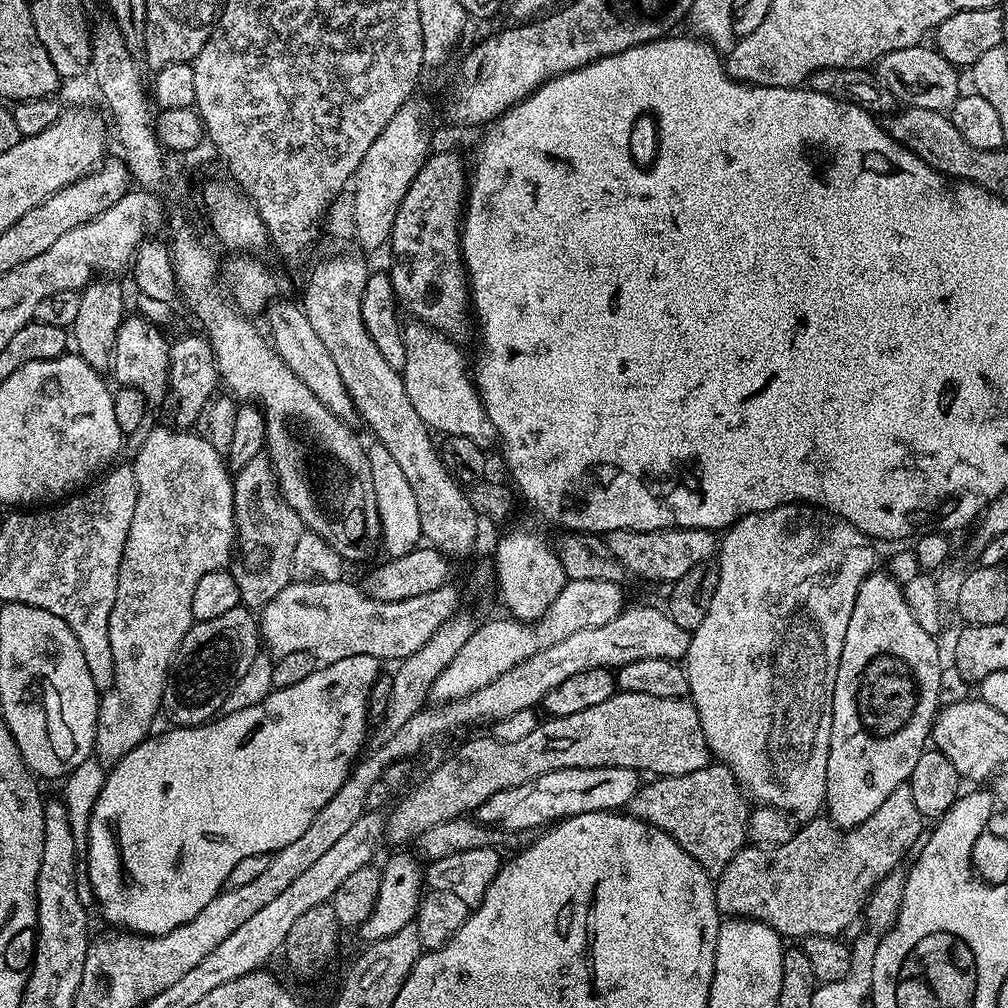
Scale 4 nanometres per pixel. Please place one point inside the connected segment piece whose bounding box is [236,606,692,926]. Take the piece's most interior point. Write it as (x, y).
(635, 633)

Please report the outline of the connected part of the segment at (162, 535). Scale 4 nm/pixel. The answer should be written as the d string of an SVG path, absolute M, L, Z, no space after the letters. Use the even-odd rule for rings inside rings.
M156 428L147 433L145 442L136 458L131 461L130 467L136 479L136 501L134 502L134 518L130 522L130 534L126 538L126 546L122 554L122 560L118 566L118 582L114 594L114 606L110 610L108 622L108 634L110 636L110 654L114 664L114 675L110 687L101 695L100 709L96 719L96 746L95 755L104 762L115 762L121 760L134 746L138 746L143 740L147 740L153 731L152 723L156 720L156 712L161 711L164 699L164 684L168 681L168 673L172 667L172 657L175 656L180 645L177 637L185 636L192 629L194 623L190 602L194 602L194 586L198 586L202 574L210 574L210 570L219 568L227 569L234 555L236 543L236 519L234 518L234 494L232 493L233 473L230 471L225 457L210 443L207 435L195 436L192 430L178 430L182 432L171 432L168 428Z

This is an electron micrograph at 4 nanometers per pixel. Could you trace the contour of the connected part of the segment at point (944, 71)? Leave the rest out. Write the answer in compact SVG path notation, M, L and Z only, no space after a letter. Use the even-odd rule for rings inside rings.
M919 43L906 50L894 50L886 54L874 65L875 79L885 93L893 92L901 100L901 105L922 110L949 111L960 95L959 71L935 47L924 47L923 43Z

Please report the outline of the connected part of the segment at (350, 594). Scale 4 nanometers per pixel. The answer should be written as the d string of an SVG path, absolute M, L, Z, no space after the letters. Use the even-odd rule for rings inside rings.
M317 578L310 582L288 584L258 612L258 623L268 624L260 628L263 647L273 657L305 652L324 664L333 664L342 658L354 658L354 654L370 654L382 662L399 662L414 654L448 618L461 607L460 592L446 583L430 594L418 594L418 598L406 598L402 602L378 602L370 598L356 585L343 584L340 578Z

